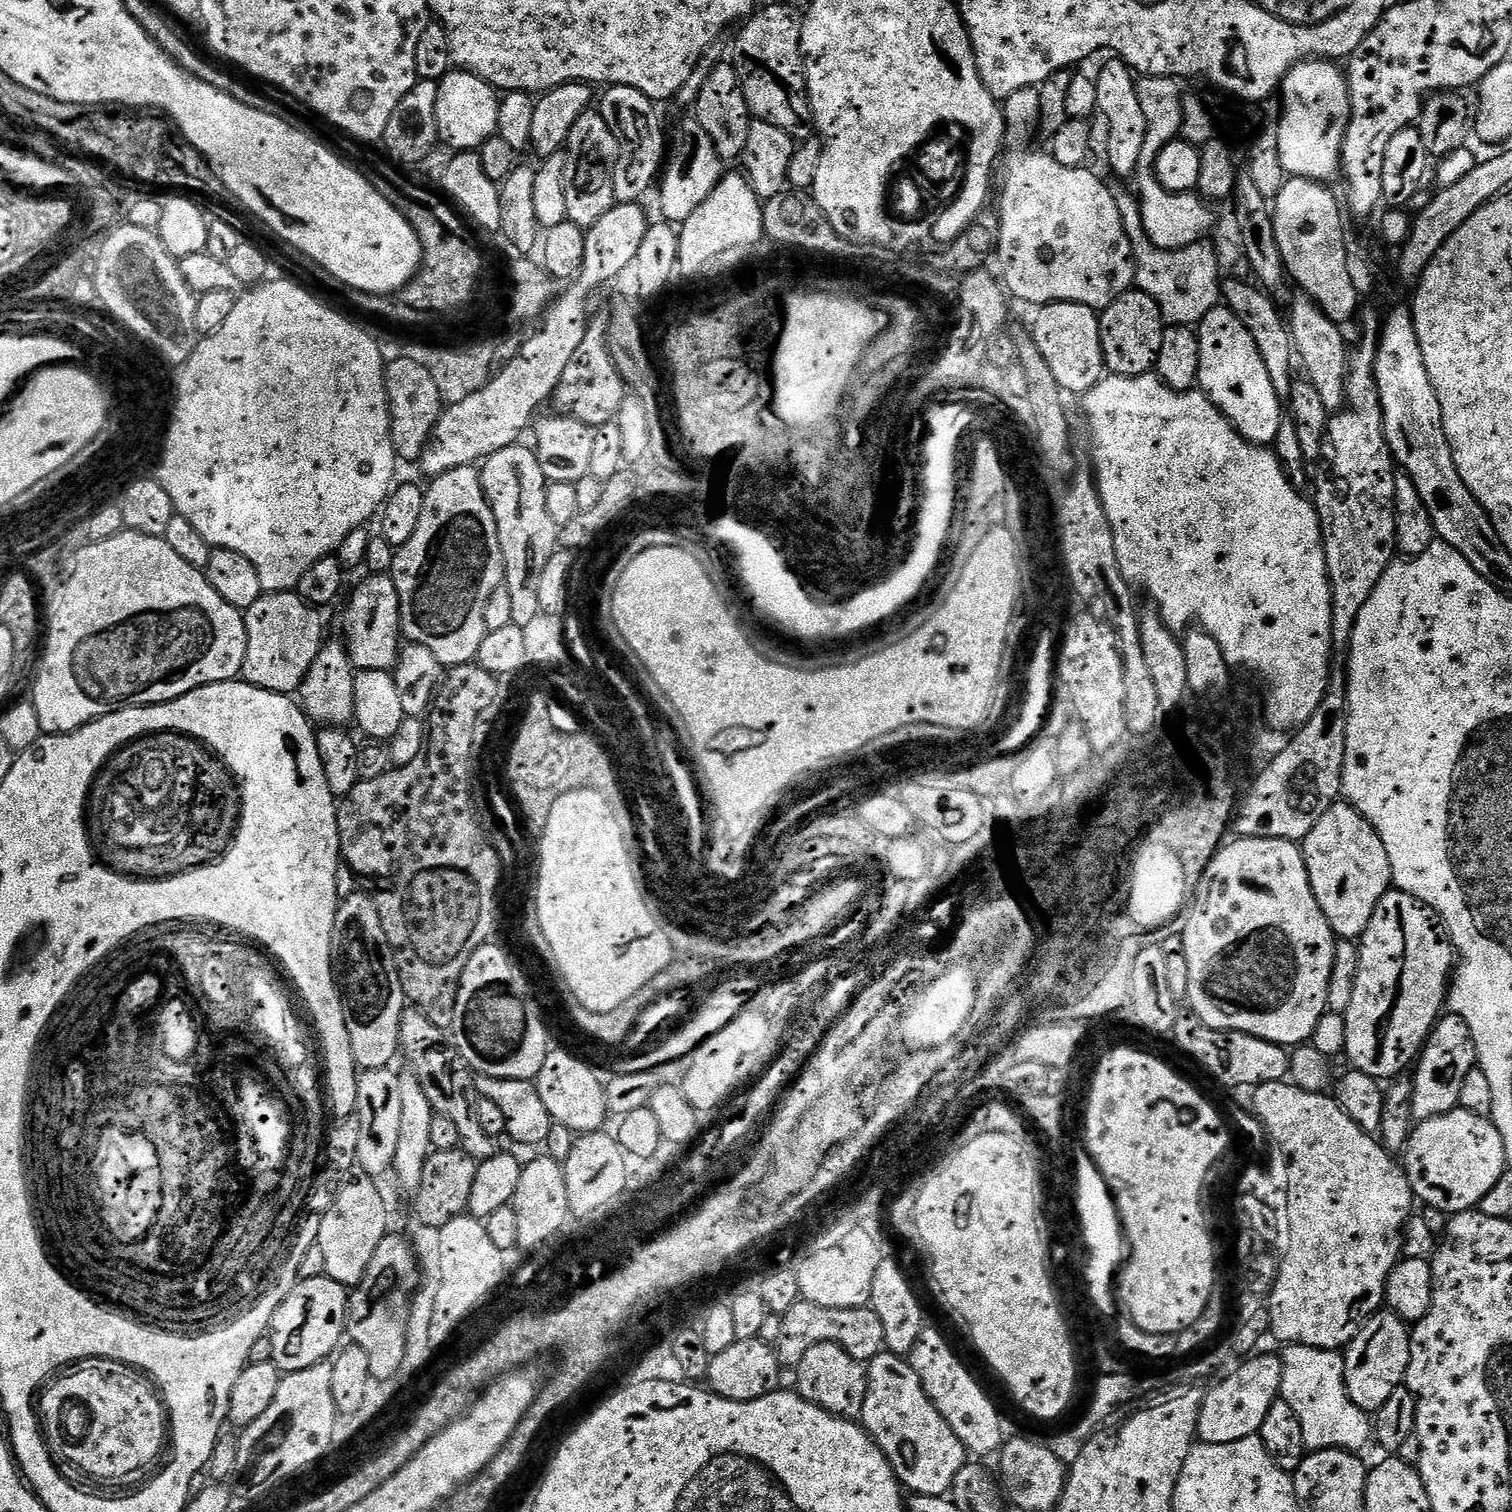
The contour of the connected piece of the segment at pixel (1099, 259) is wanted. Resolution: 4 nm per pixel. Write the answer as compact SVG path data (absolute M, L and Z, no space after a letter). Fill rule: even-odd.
M1039 87L1023 88L1014 94L1010 94L1003 101L1004 119L1006 121L1006 140L1009 145L1008 152L1008 173L1004 176L1004 193L1000 196L1000 208L998 207L998 215L1000 219L1000 244L998 249L998 259L1004 267L1004 276L1002 275L1002 284L1005 289L1013 297L1017 296L1020 300L1025 300L1028 304L1036 304L1035 306L1043 306L1046 304L1084 304L1087 308L1097 310L1107 310L1112 303L1123 292L1129 291L1134 284L1134 265L1132 263L1132 247L1130 246L1130 238L1123 229L1123 218L1120 215L1118 206L1112 197L1113 189L1103 184L1098 177L1092 172L1087 172L1087 167L1067 168L1062 166L1062 162L1055 160L1047 151L1035 152L1032 148L1024 148L1028 144L1028 139L1037 135L1037 128L1040 125L1041 107L1041 89Z

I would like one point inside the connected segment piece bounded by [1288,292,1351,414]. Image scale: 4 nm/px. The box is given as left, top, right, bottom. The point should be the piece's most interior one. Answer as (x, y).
(1317, 338)

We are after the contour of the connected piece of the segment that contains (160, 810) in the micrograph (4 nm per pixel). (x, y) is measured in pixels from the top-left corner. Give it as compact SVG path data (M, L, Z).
M160 736L160 740L144 740L128 752L117 752L104 765L102 771L108 775L108 856L103 860L114 872L129 878L167 878L179 872L188 872L191 868L200 868L203 864L213 863L232 843L232 837L240 822L240 790L224 761L217 758L207 748L196 748L188 740L176 740L176 736Z

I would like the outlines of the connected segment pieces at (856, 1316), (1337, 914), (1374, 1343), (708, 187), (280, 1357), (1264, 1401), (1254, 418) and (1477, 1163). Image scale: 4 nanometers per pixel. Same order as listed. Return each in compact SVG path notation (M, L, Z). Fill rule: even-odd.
M801 1299L799 1304L790 1306L790 1310L782 1313L781 1329L774 1345L781 1368L797 1368L802 1362L802 1354L806 1354L810 1346L818 1346L822 1342L842 1346L842 1350L846 1350L861 1362L874 1359L882 1350L874 1331L874 1313L871 1307L820 1308L806 1299Z
M1337 802L1318 818L1318 826L1302 841L1310 886L1337 937L1355 941L1368 925L1379 900L1393 887L1392 867L1374 826L1347 802Z
M1381 1310L1376 1315L1371 1316L1364 1323L1360 1333L1348 1343L1347 1349L1343 1353L1346 1390L1353 1402L1364 1412L1369 1414L1379 1412L1382 1406L1386 1406L1386 1398L1390 1398L1390 1394L1394 1394L1394 1390L1398 1390L1405 1383L1408 1367L1414 1358L1414 1349L1412 1346L1413 1333L1411 1331L1408 1332L1408 1328L1409 1325L1401 1320L1395 1312Z
M695 118L682 121L676 141L673 144L671 141L670 151L666 156L666 167L662 172L662 183L659 185L663 219L676 226L683 224L686 218L690 218L690 214L694 214L694 210L698 210L698 206L702 206L702 202L706 202L712 193L721 187L720 179L724 176L724 168L725 161L721 160L718 150L714 150L710 134L702 130Z
M325 1275L301 1279L290 1290L274 1313L270 1327L270 1359L281 1373L306 1370L315 1364L325 1363L341 1347L346 1336L349 1293L345 1285Z
M1253 1355L1245 1359L1237 1372L1232 1372L1221 1384L1210 1387L1204 1393L1202 1410L1196 1427L1197 1437L1205 1444L1238 1442L1247 1436L1255 1436L1266 1420L1266 1414L1274 1406L1280 1391L1281 1361L1272 1356Z
M1218 306L1206 314L1206 318L1198 325L1200 337L1200 379L1199 387L1204 395L1211 398L1216 407L1223 412L1224 417L1242 433L1251 444L1261 446L1275 445L1276 437L1280 435L1282 425L1286 420L1286 412L1280 409L1282 397L1277 392L1270 374L1266 370L1266 362L1254 342L1252 332L1227 306Z
M1462 1107L1443 1114L1413 1127L1406 1149L1406 1171L1419 1203L1421 1200L1440 1212L1455 1214L1475 1209L1490 1194L1506 1170L1506 1151L1502 1135L1489 1117L1470 1114Z

